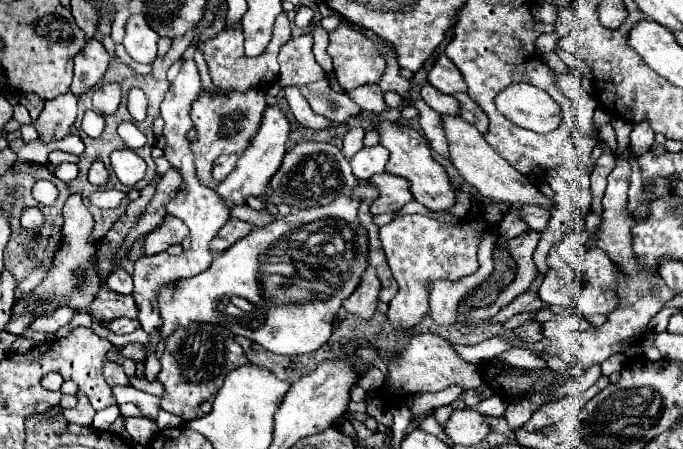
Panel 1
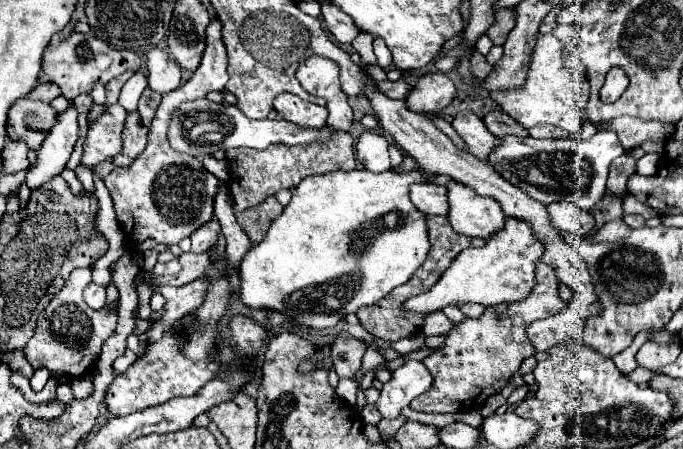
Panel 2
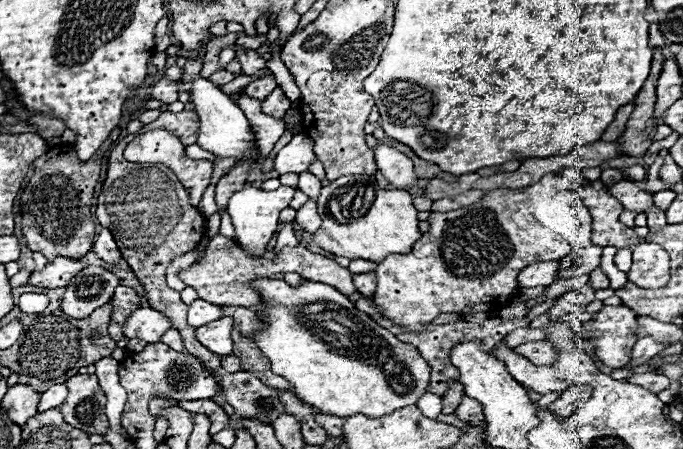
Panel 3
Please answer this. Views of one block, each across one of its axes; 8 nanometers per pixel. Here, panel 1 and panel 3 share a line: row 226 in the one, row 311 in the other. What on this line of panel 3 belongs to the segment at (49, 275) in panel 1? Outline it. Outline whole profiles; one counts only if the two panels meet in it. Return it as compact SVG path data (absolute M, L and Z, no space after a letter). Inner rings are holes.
M100 266L82 268L66 286L60 308L72 318L88 318L96 308L110 302L118 284L120 280Z

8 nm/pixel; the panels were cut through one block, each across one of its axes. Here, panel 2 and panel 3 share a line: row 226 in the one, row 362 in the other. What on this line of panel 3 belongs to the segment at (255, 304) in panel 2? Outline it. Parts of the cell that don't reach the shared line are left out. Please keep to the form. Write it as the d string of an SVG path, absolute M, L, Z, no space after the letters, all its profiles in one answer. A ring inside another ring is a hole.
M258 278L250 284L258 290L262 298L262 314L258 318L264 322L262 330L252 334L252 342L268 356L270 368L274 374L284 376L292 388L294 396L312 408L318 408L324 414L348 418L354 414L364 414L368 418L380 418L404 406L414 406L416 400L426 394L430 382L430 366L410 344L400 342L386 328L378 326L368 314L360 312L354 302L332 286L314 286L314 290L302 290L302 286L290 286L284 280L274 282L274 278ZM392 360L392 376L378 364L388 364Z

